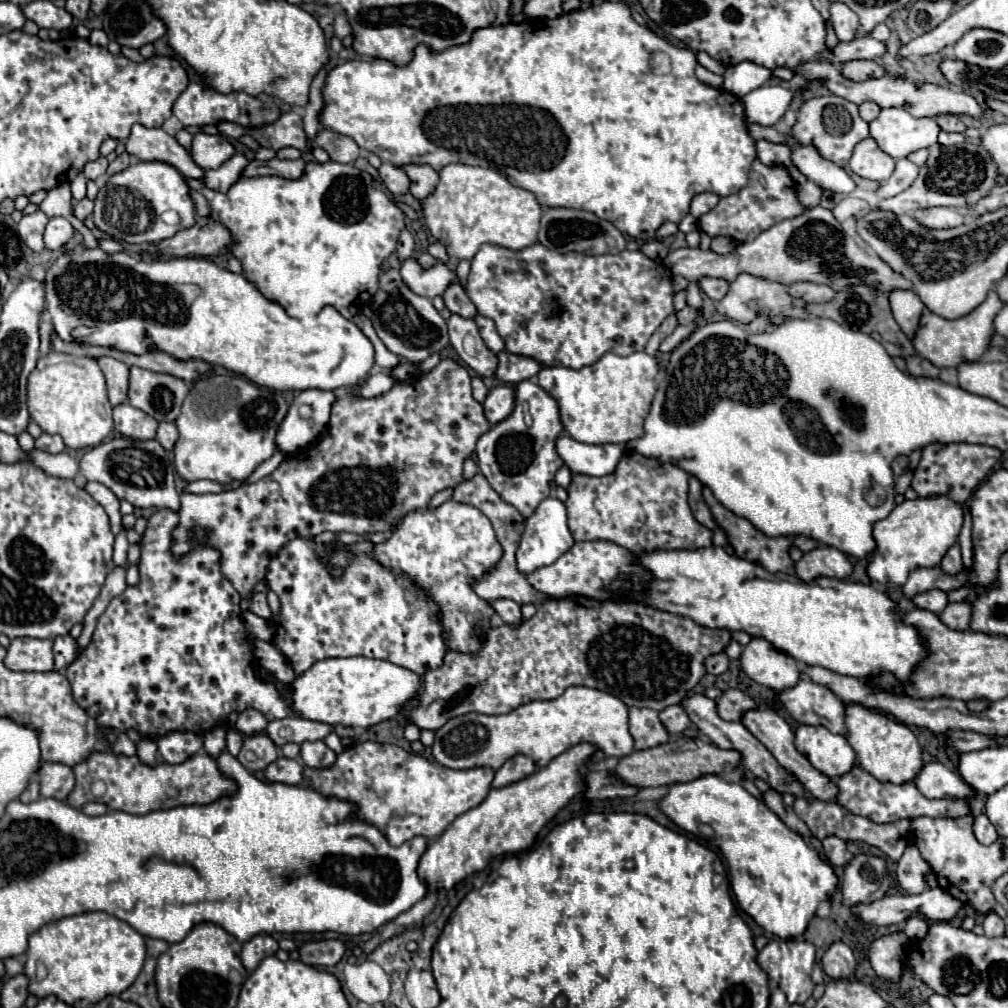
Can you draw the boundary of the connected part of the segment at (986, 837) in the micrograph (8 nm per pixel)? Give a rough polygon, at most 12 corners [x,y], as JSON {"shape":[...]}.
{"shape":[[986,814],[974,818],[974,836],[982,844],[998,838]]}

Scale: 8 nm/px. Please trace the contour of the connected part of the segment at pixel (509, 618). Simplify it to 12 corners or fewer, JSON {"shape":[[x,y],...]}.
{"shape":[[494,600],[494,612],[510,626],[522,622],[520,604]]}

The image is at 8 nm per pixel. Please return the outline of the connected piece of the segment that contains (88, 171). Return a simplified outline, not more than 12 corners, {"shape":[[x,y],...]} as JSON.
{"shape":[[104,156],[88,162],[82,174],[88,180],[96,180],[106,172],[108,160]]}

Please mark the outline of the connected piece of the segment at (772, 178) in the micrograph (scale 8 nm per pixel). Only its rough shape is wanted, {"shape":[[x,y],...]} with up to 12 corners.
{"shape":[[758,158],[744,190],[698,218],[698,232],[752,242],[800,216],[784,166]]}

